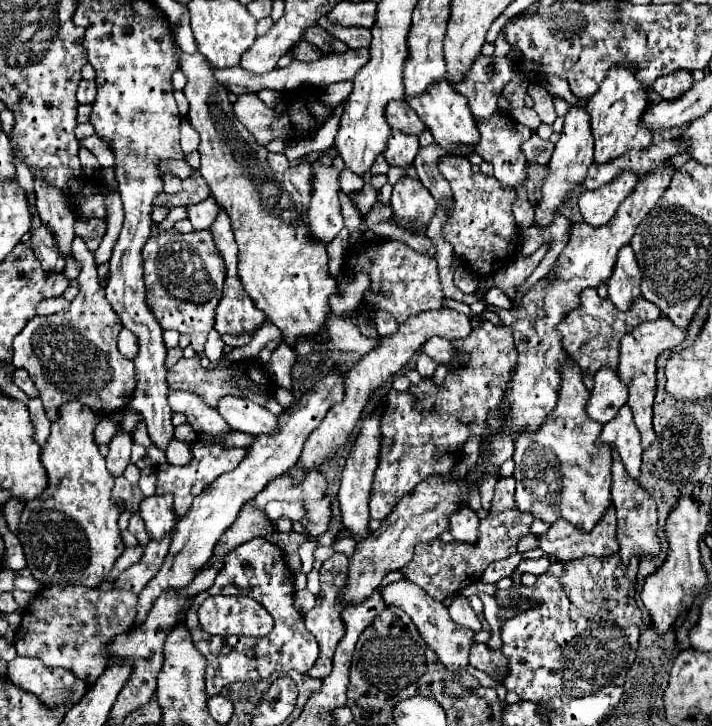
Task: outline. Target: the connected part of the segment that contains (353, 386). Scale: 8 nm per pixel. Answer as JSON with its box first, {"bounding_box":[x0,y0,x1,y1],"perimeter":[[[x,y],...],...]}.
{"bounding_box":[292,309,472,481],"perimeter":[[[438,309],[438,311],[426,311],[422,315],[416,315],[412,319],[408,319],[404,325],[398,327],[398,331],[390,337],[382,337],[382,345],[378,349],[374,349],[372,353],[364,355],[348,373],[346,373],[346,383],[344,383],[344,401],[334,405],[328,415],[324,417],[324,421],[316,427],[316,431],[312,431],[312,435],[308,437],[308,441],[304,443],[304,451],[298,459],[298,463],[292,467],[292,477],[294,481],[302,479],[302,471],[312,469],[314,465],[320,465],[324,459],[332,457],[334,451],[346,443],[348,435],[352,433],[352,429],[356,427],[356,421],[360,419],[362,409],[366,407],[370,395],[384,385],[384,381],[394,375],[396,371],[400,371],[410,357],[422,347],[422,343],[426,343],[430,337],[444,337],[444,339],[466,339],[472,331],[472,321],[464,315],[458,313],[454,309]]]}

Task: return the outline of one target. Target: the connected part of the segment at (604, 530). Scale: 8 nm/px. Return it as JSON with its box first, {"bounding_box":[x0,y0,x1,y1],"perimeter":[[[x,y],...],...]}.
{"bounding_box":[517,507,618,561],"perimeter":[[[610,507],[604,513],[604,519],[600,519],[600,523],[592,529],[592,531],[576,531],[568,521],[556,521],[554,527],[544,533],[544,535],[530,534],[523,537],[518,543],[517,552],[540,548],[544,553],[554,553],[560,561],[570,561],[570,559],[580,559],[584,555],[596,555],[596,557],[604,557],[604,555],[612,555],[618,551],[618,541],[616,541],[616,515],[614,515],[614,507]]]}

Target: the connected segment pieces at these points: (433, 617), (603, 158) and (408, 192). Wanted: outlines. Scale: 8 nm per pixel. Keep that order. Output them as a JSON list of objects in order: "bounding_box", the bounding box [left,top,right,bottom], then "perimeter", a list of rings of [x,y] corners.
[{"bounding_box":[382,579,474,671],"perimeter":[[[400,579],[396,583],[390,583],[382,589],[382,599],[386,605],[394,605],[394,607],[400,607],[412,621],[414,625],[418,627],[420,635],[424,637],[424,641],[436,651],[436,655],[440,657],[440,661],[450,669],[450,671],[460,671],[460,669],[466,669],[468,665],[468,651],[472,647],[472,637],[474,637],[474,631],[472,629],[466,629],[462,625],[456,625],[450,615],[448,615],[448,609],[434,601],[430,595],[426,595],[424,589],[420,589],[416,583],[408,581],[408,579]]]},{"bounding_box":[586,67,654,163],"perimeter":[[[612,67],[608,71],[604,83],[600,83],[600,89],[592,99],[588,99],[586,109],[590,113],[590,123],[592,123],[592,135],[596,141],[594,147],[594,161],[596,163],[606,163],[628,149],[644,149],[652,143],[654,133],[644,127],[644,111],[650,107],[650,91],[636,79],[634,71],[628,71],[628,67]]]},{"bounding_box":[390,175,436,227],"perimeter":[[[404,175],[394,185],[390,207],[402,227],[424,227],[436,211],[436,199],[418,179]]]}]

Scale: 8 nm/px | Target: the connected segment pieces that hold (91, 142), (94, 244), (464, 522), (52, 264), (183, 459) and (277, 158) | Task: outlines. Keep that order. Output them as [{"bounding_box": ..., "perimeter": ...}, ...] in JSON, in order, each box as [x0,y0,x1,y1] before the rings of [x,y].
[{"bounding_box":[82,135,116,167],"perimeter":[[[92,135],[92,137],[86,137],[82,143],[84,143],[84,147],[88,147],[98,157],[102,167],[114,165],[116,155],[112,155],[112,147],[108,147],[108,143],[104,143],[104,139],[100,139],[98,135]]]},{"bounding_box":[74,221,106,251],"perimeter":[[[78,221],[76,227],[74,227],[74,235],[76,237],[82,237],[86,241],[86,247],[90,251],[96,251],[100,241],[102,241],[102,235],[106,233],[106,225],[102,225],[102,221]]]},{"bounding_box":[450,507,478,541],"perimeter":[[[464,507],[464,511],[456,511],[456,515],[450,515],[450,533],[458,541],[476,541],[476,529],[478,529],[478,515],[474,509]]]},{"bounding_box":[32,225,66,273],"perimeter":[[[42,225],[40,229],[32,229],[32,249],[38,257],[38,261],[42,263],[44,271],[56,271],[56,273],[62,273],[64,271],[64,265],[66,261],[60,257],[60,253],[56,251],[56,243],[52,239],[52,233]]]},{"bounding_box":[166,439,190,465],"perimeter":[[[172,439],[166,447],[166,459],[172,465],[186,465],[190,461],[190,447],[178,439]]]},{"bounding_box":[268,153,290,173],"perimeter":[[[270,153],[270,155],[268,155],[268,163],[270,163],[270,167],[272,167],[274,171],[278,171],[278,173],[284,173],[284,171],[290,167],[290,163],[288,163],[288,159],[286,159],[284,153]]]}]

